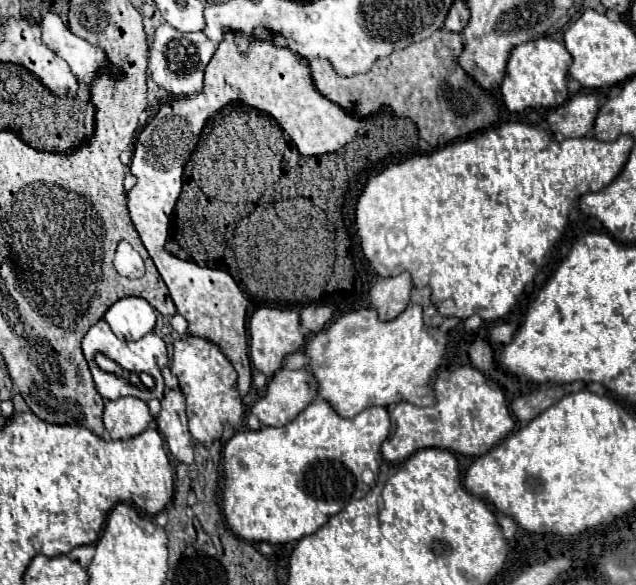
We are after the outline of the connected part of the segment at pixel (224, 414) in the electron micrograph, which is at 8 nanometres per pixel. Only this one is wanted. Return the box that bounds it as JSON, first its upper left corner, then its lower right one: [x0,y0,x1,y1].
[171,336,245,446]

